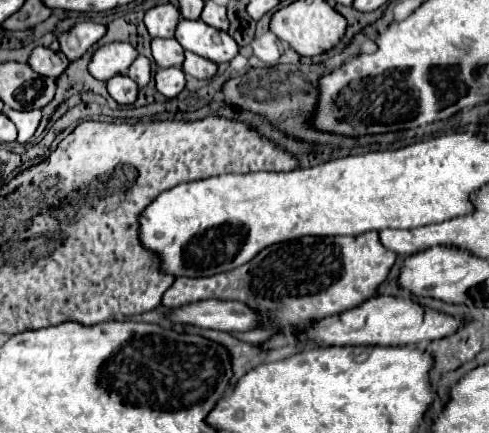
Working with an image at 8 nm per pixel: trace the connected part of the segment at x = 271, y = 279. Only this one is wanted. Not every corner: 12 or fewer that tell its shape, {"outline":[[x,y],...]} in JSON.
{"outline":[[378,232],[304,236],[178,278],[164,306],[240,300],[318,320],[376,296]]}

